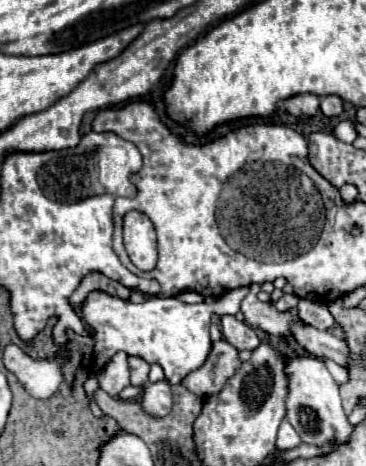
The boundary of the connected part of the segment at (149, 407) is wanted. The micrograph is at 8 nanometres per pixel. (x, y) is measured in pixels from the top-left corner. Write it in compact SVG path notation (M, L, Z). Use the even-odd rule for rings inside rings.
M166 380L156 382L156 384L146 384L144 394L140 398L140 404L142 404L142 410L148 416L154 416L154 418L166 416L172 410L172 390L170 390L170 384Z

